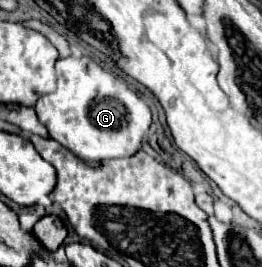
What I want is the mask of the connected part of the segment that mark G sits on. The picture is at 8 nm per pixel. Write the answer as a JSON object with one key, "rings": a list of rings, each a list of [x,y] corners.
{"rings":[[[88,56],[60,58],[56,62],[56,76],[56,92],[42,96],[34,106],[40,122],[48,128],[50,138],[72,150],[82,160],[124,158],[140,150],[144,134],[150,128],[152,114],[126,82],[102,70]]]}

